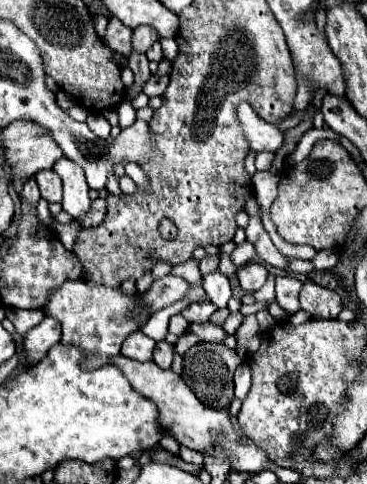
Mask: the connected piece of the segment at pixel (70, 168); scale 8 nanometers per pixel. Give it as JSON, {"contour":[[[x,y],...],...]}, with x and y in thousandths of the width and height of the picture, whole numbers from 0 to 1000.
{"contour":[[[166,326],[150,335],[144,351],[172,372],[172,434],[193,442],[193,450],[215,450],[221,442],[243,438],[248,409],[243,409],[243,384],[232,376],[226,347],[204,335],[188,335],[188,326]]]}

